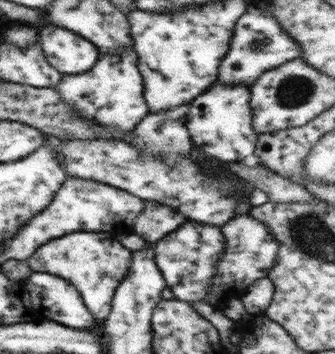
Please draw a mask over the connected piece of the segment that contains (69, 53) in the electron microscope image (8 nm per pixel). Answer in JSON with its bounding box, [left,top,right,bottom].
[39,26,100,74]

